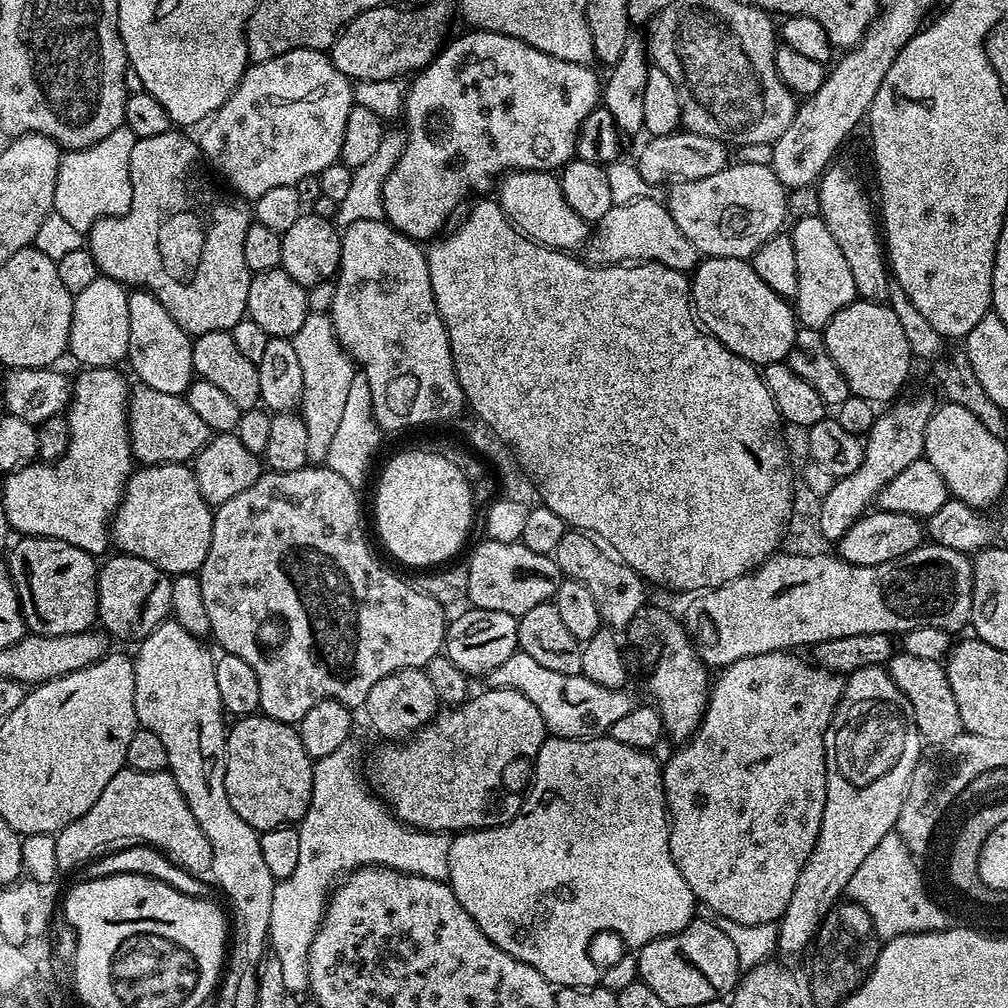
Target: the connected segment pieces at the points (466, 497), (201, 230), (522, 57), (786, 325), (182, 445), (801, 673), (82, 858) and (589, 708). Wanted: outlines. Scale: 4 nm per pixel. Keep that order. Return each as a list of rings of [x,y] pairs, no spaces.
[[[416,448],[413,452],[400,452],[390,457],[376,484],[376,528],[380,531],[380,540],[394,559],[420,568],[416,570],[440,566],[453,559],[451,556],[463,546],[472,528],[472,508],[472,487],[466,482],[462,470],[458,470],[447,455],[439,456],[436,452]]]
[[[169,130],[166,134],[158,134],[155,138],[142,138],[137,140],[134,150],[130,150],[130,186],[132,187],[132,205],[124,216],[111,216],[97,220],[96,225],[86,234],[86,244],[90,249],[93,258],[96,259],[96,267],[109,281],[131,286],[136,290],[143,290],[154,294],[162,306],[166,306],[166,311],[182,330],[186,330],[189,336],[195,338],[202,334],[210,334],[210,330],[222,330],[231,332],[232,327],[239,320],[245,319],[248,311],[248,295],[250,294],[250,282],[254,273],[246,266],[246,230],[254,223],[254,212],[249,201],[243,198],[233,198],[231,195],[223,196],[212,184],[207,184],[200,177],[200,164],[202,168],[202,157],[200,146],[195,139],[183,136],[183,131]]]
[[[468,30],[465,36],[458,37],[451,44],[452,41],[447,46],[441,48],[439,53],[425,68],[421,68],[419,72],[411,77],[412,84],[410,80],[410,83],[407,85],[402,113],[402,121],[404,120],[402,128],[406,133],[404,153],[398,158],[394,170],[390,170],[382,190],[384,219],[396,231],[402,233],[403,236],[408,236],[417,242],[428,242],[433,238],[439,237],[449,227],[448,219],[459,210],[460,204],[465,203],[464,205],[467,205],[477,194],[491,193],[488,191],[491,188],[493,191],[494,185],[505,174],[513,170],[552,172],[553,170],[563,169],[564,165],[576,156],[576,139],[578,138],[581,122],[598,107],[602,100],[601,77],[596,77],[591,72],[593,69],[589,65],[562,62],[562,58],[554,58],[550,54],[542,54],[542,50],[534,50],[534,46],[530,46],[518,38],[510,38],[506,34],[498,34],[497,32]]]
[[[721,256],[701,259],[690,276],[690,299],[694,315],[708,335],[722,342],[743,360],[748,360],[757,366],[787,361],[790,346],[794,346],[798,327],[793,305],[785,297],[774,294],[774,290],[770,290],[770,286],[766,286],[766,282],[758,278],[758,274],[748,260]]]
[[[137,383],[128,397],[128,437],[132,455],[141,465],[188,464],[210,439],[210,429],[183,396],[162,394],[162,390],[150,390],[150,386]]]
[[[792,650],[767,652],[750,658],[742,658],[728,665],[715,677],[708,694],[708,707],[700,718],[700,726],[691,733],[692,741],[684,744],[663,765],[664,797],[668,803],[670,823],[668,826],[668,845],[673,862],[678,866],[686,886],[696,895],[697,901],[704,904],[716,916],[730,918],[730,922],[743,924],[771,924],[784,915],[786,906],[790,906],[790,894],[794,894],[794,885],[798,883],[798,874],[806,866],[806,858],[816,845],[816,839],[822,826],[822,810],[826,806],[826,758],[824,757],[824,739],[830,726],[838,702],[844,693],[845,677],[835,672],[819,668],[817,664],[804,660]]]
[[[127,766],[118,770],[106,790],[102,790],[98,802],[94,802],[82,818],[74,818],[70,826],[55,833],[55,838],[58,866],[64,874],[75,868],[83,869],[115,840],[152,845],[168,855],[173,863],[195,874],[208,874],[211,870],[210,842],[202,834],[202,826],[198,826],[182,790],[178,790],[178,782],[174,782],[172,773],[167,770],[143,772]]]
[[[517,650],[498,666],[498,670],[490,670],[486,677],[488,688],[505,688],[518,690],[534,706],[538,706],[538,714],[542,714],[544,727],[558,740],[593,740],[596,736],[611,733],[614,722],[630,714],[634,700],[627,696],[627,691],[619,688],[598,686],[590,682],[583,674],[571,676],[558,674],[558,670],[546,670],[530,654]]]

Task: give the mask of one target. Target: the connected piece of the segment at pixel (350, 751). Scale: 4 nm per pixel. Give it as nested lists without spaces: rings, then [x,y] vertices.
[[[349,738],[334,750],[334,754],[326,754],[326,758],[315,761],[312,766],[312,797],[306,814],[300,819],[298,831],[298,863],[294,866],[294,874],[290,878],[279,881],[274,886],[274,904],[270,910],[270,930],[268,938],[271,951],[282,965],[282,983],[289,994],[309,991],[308,955],[310,942],[314,942],[314,934],[324,920],[324,910],[328,907],[328,898],[334,885],[349,872],[357,868],[393,868],[399,872],[409,872],[422,878],[434,878],[447,881],[450,874],[451,839],[443,832],[417,832],[393,814],[392,809],[380,799],[356,769],[356,755],[360,748],[355,739]]]

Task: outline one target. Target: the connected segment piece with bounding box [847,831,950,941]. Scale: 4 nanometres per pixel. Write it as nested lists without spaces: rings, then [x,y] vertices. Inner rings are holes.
[[[890,831],[874,850],[870,850],[862,866],[854,870],[854,878],[850,878],[847,895],[870,914],[877,936],[885,941],[911,932],[941,932],[949,927],[947,914],[928,897],[916,864],[919,864],[917,857],[912,855],[903,838]]]

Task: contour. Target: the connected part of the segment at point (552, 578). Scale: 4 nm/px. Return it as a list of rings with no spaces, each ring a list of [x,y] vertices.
[[[487,538],[466,560],[469,570],[469,592],[467,603],[482,610],[502,610],[519,618],[526,610],[539,604],[549,603],[555,597],[556,587],[561,582],[562,573],[552,556],[534,554],[526,550],[522,543],[507,544]]]

